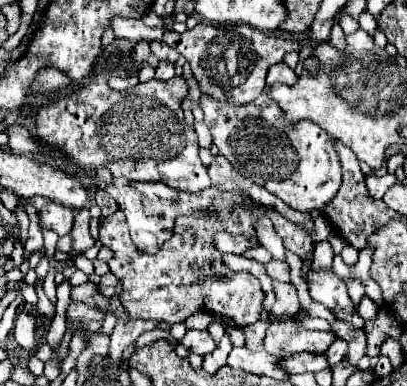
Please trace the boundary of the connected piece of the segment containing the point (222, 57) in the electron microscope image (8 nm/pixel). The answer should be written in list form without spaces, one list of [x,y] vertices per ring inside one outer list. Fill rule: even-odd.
[[[113,17],[111,23],[113,31],[117,37],[129,39],[133,43],[137,41],[163,41],[179,51],[183,55],[191,69],[193,75],[199,83],[199,89],[219,101],[235,103],[235,105],[247,105],[259,97],[259,93],[265,87],[265,75],[267,67],[281,63],[283,55],[287,51],[301,51],[301,43],[277,37],[277,35],[267,35],[265,31],[247,27],[247,25],[211,25],[211,23],[197,23],[195,29],[187,29],[185,33],[175,33],[175,31],[165,31],[161,27],[147,27],[139,19],[123,19],[123,17]]]

